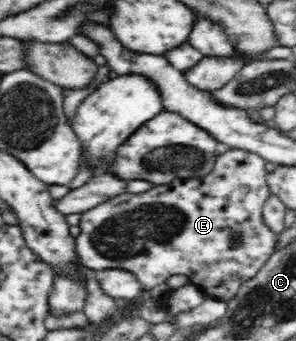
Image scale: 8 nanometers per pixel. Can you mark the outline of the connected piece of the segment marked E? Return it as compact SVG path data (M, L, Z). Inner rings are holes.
M240 148L231 149L225 153L216 157L214 168L208 176L204 178L175 178L169 184L155 185L140 194L134 194L128 190L124 194L118 194L114 198L106 200L106 202L100 202L98 206L90 208L82 212L81 219L79 221L79 227L81 229L79 235L75 238L76 256L78 256L81 264L91 268L92 270L106 270L106 269L122 269L131 272L140 281L144 292L147 292L150 288L167 282L167 278L174 276L174 274L182 274L189 278L192 284L195 284L202 289L202 293L206 297L218 298L218 300L227 301L228 298L233 298L238 292L242 282L250 280L260 270L261 266L276 252L276 242L278 242L278 233L274 233L262 218L262 210L264 208L264 202L268 200L268 197L272 196L271 190L267 183L267 174L269 173L264 168L267 161L247 150Z

